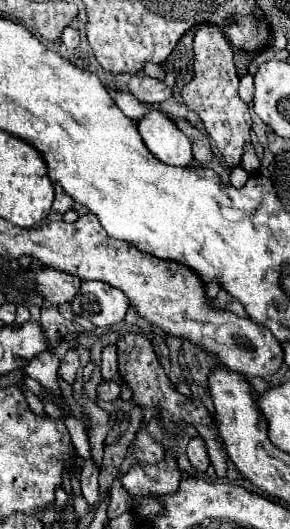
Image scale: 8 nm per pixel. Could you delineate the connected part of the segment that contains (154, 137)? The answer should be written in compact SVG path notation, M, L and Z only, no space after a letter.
M151 110L137 122L147 150L167 166L187 166L193 160L189 138L159 110Z

